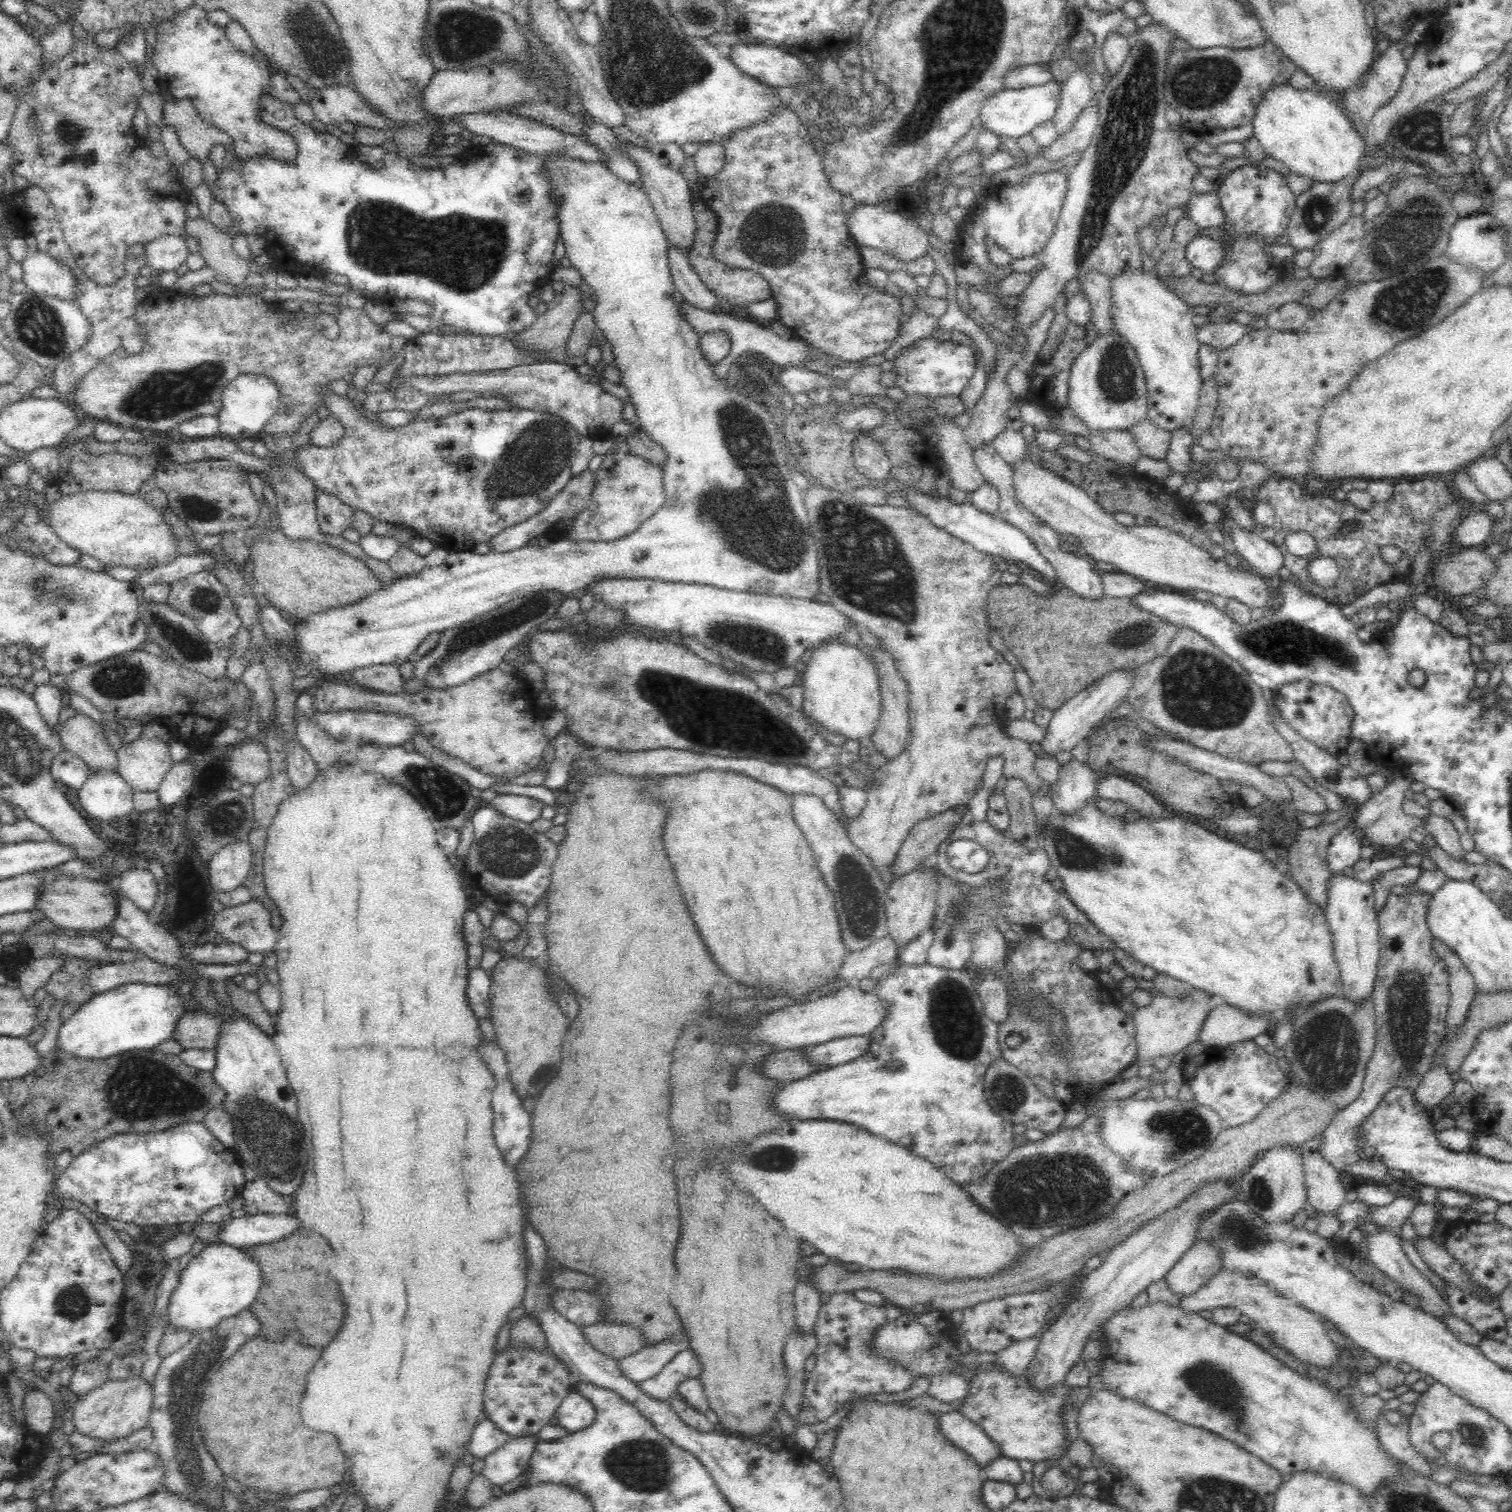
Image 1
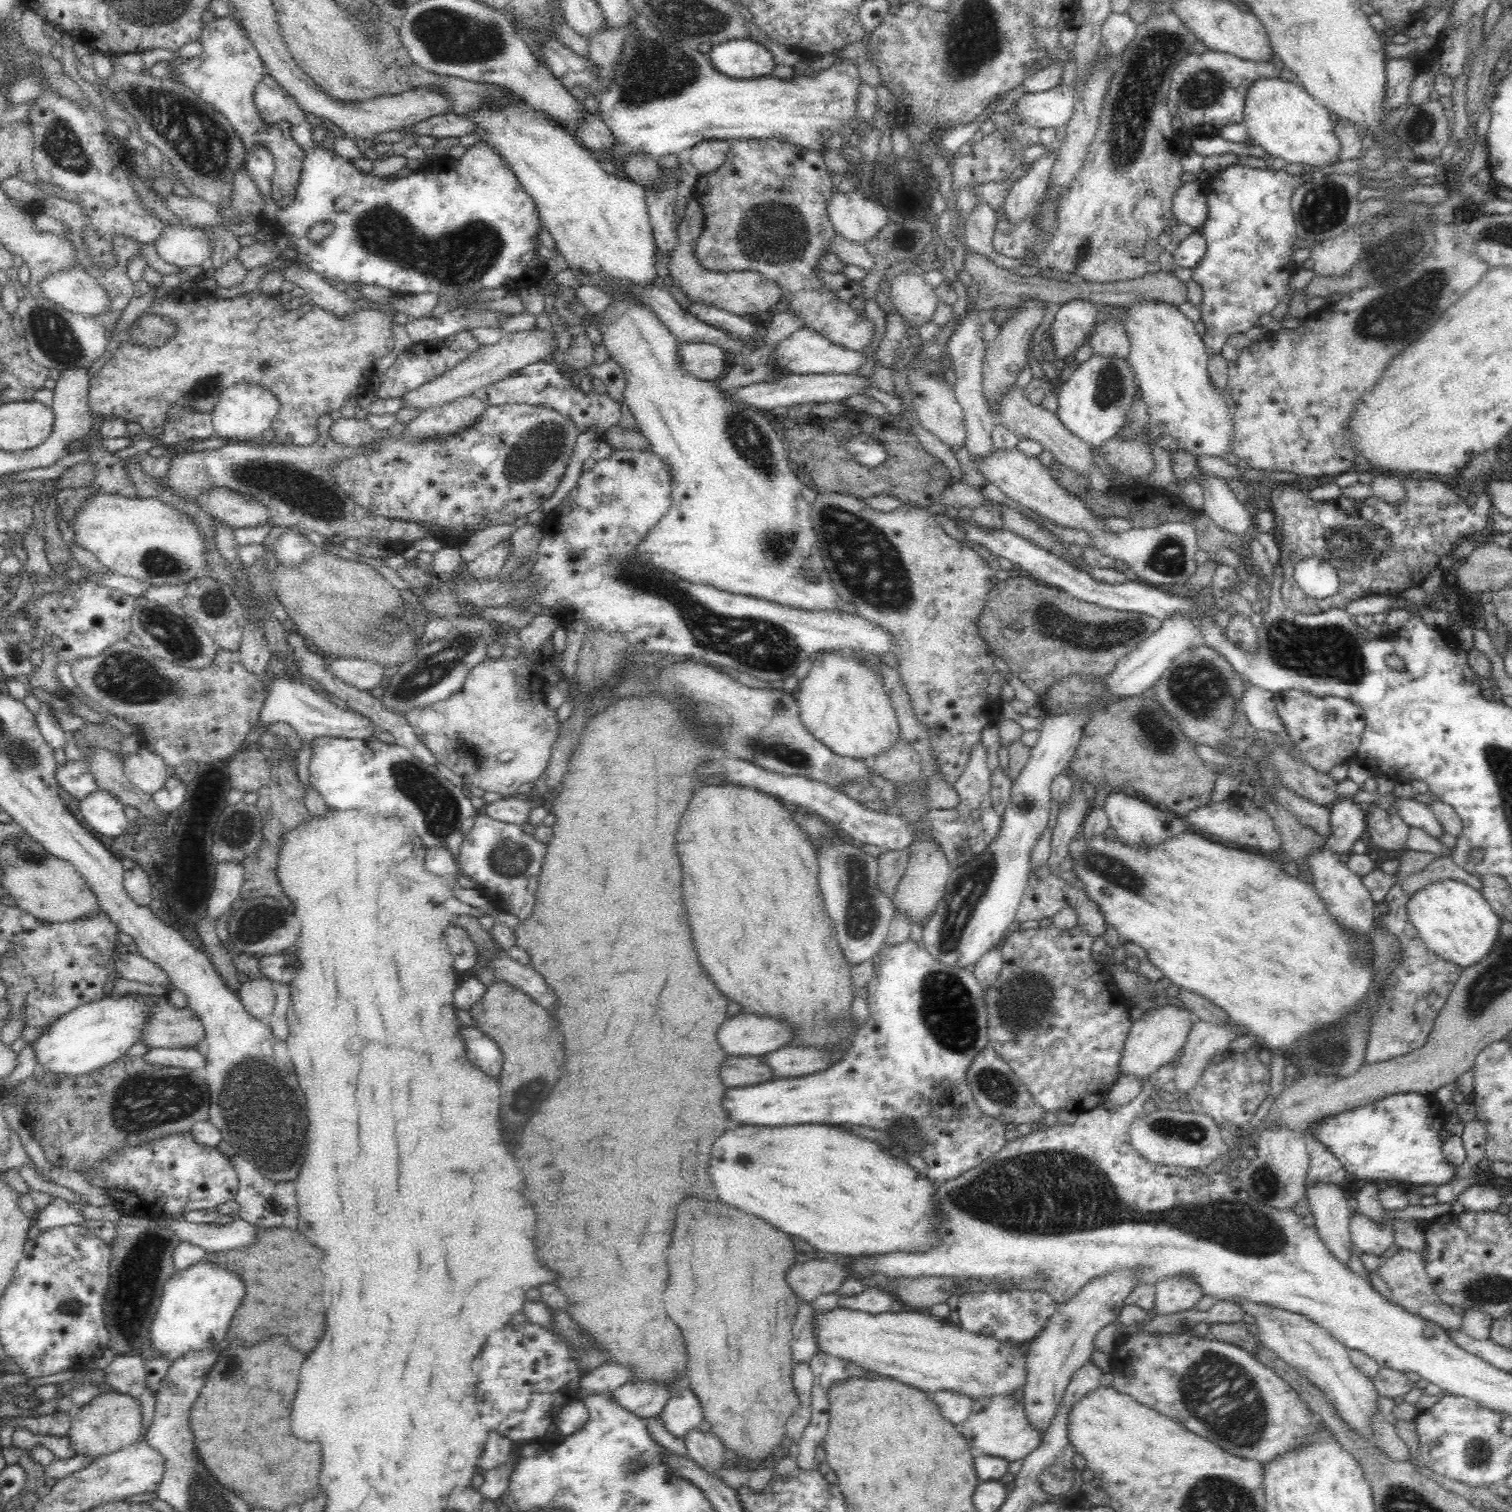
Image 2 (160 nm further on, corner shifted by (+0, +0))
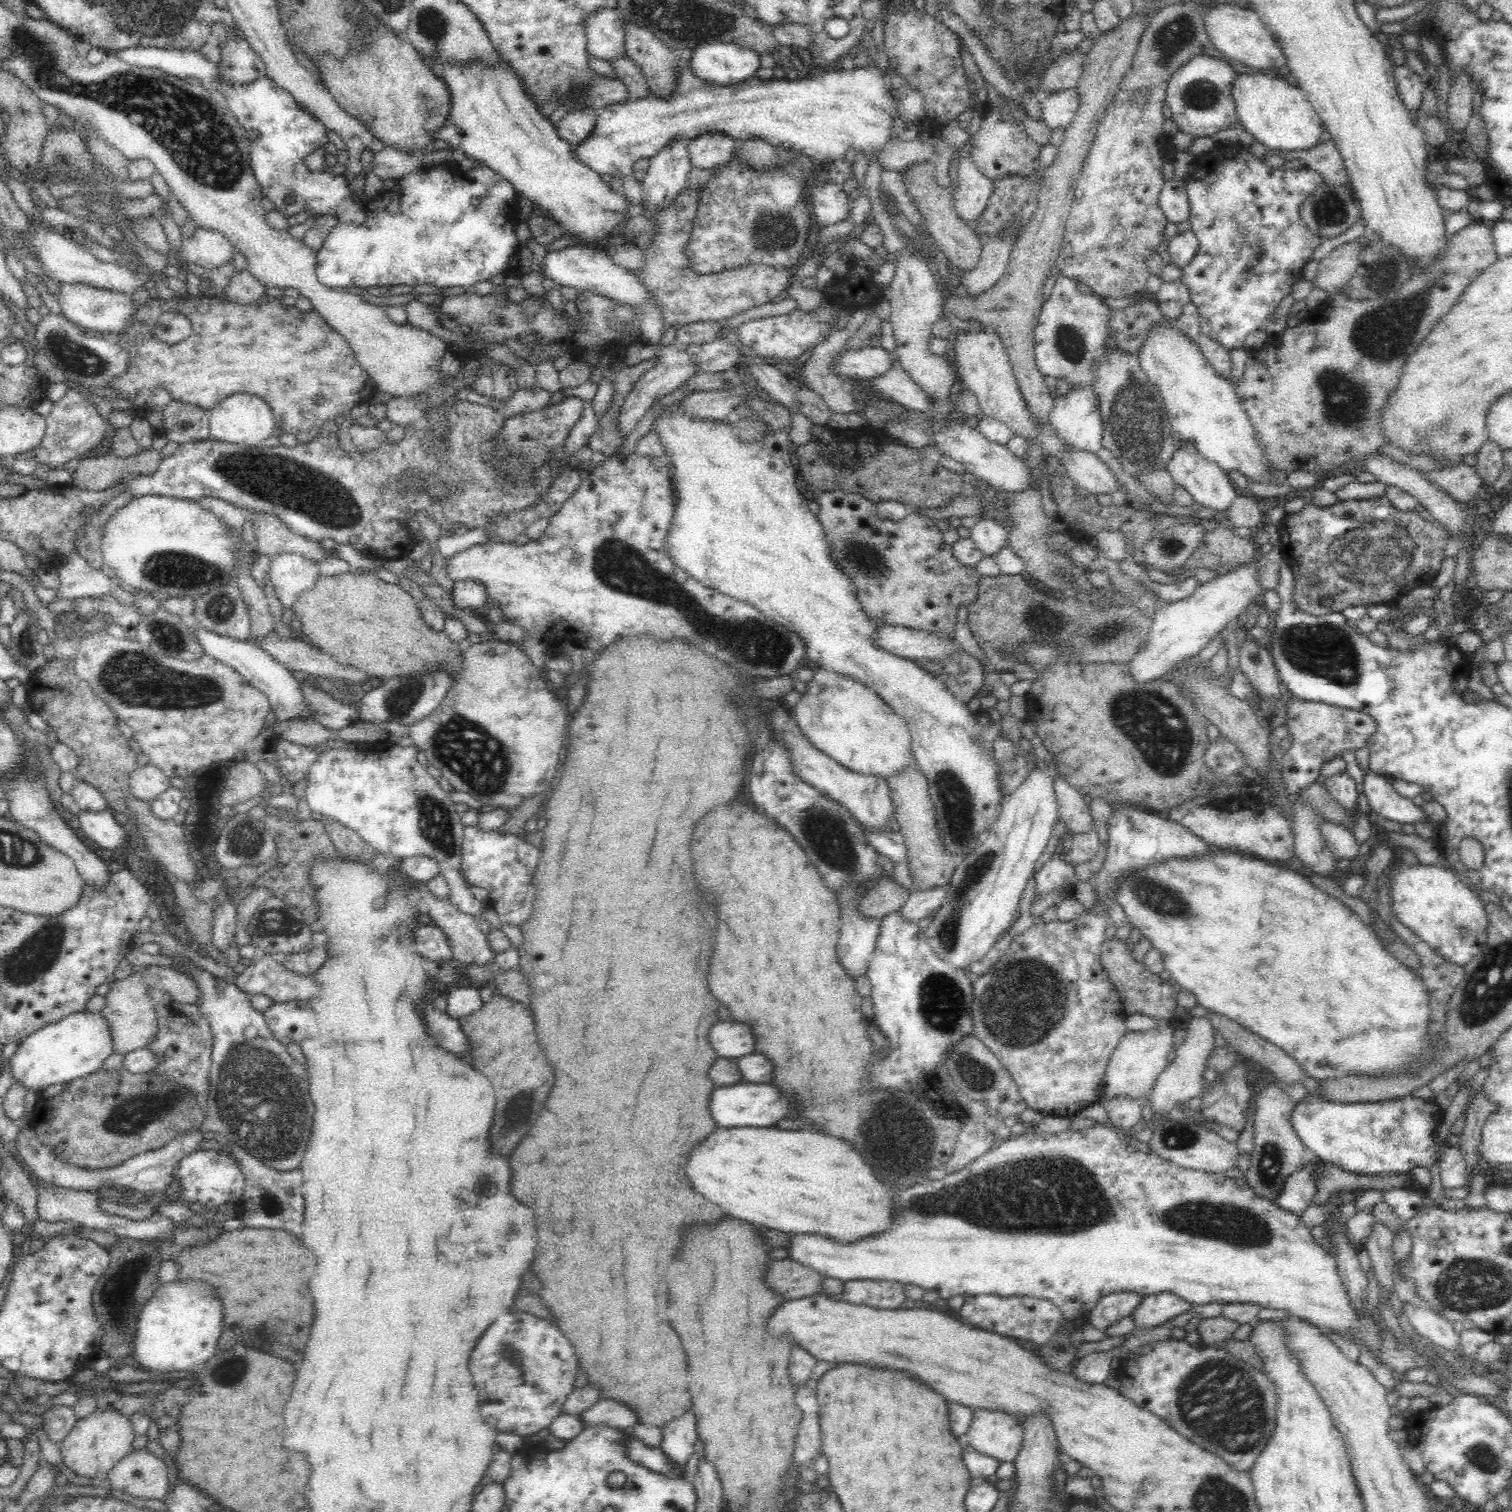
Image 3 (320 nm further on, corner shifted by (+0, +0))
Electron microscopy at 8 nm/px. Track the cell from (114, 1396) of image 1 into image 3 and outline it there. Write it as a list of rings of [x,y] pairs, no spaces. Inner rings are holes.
[[[114,1409],[97,1410],[90,1416],[77,1420],[66,1438],[60,1441],[59,1448],[63,1464],[77,1476],[102,1478],[133,1450],[134,1437],[128,1417]]]

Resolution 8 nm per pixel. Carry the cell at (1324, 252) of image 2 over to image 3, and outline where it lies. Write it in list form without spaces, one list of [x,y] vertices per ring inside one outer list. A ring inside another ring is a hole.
[[[1474,222],[1465,228],[1462,228],[1456,235],[1448,237],[1448,248],[1444,252],[1444,256],[1425,272],[1424,276],[1420,278],[1410,278],[1396,294],[1381,294],[1377,299],[1362,300],[1350,299],[1344,296],[1344,288],[1352,282],[1358,266],[1358,260],[1361,254],[1361,247],[1358,241],[1351,241],[1342,246],[1338,246],[1336,250],[1332,250],[1324,260],[1319,263],[1319,270],[1317,278],[1312,282],[1313,287],[1321,289],[1328,293],[1328,299],[1320,307],[1316,307],[1308,316],[1298,324],[1292,324],[1286,327],[1282,332],[1271,334],[1268,340],[1261,346],[1260,349],[1251,350],[1248,352],[1248,359],[1246,360],[1246,372],[1243,378],[1237,383],[1234,382],[1234,388],[1242,408],[1247,412],[1247,415],[1252,421],[1258,442],[1264,447],[1265,457],[1268,462],[1271,462],[1275,468],[1279,470],[1286,470],[1291,472],[1297,469],[1308,466],[1308,456],[1313,456],[1312,466],[1324,474],[1333,475],[1338,466],[1348,462],[1348,460],[1355,460],[1360,456],[1366,454],[1381,452],[1381,449],[1387,442],[1383,437],[1384,429],[1381,421],[1382,408],[1385,407],[1386,401],[1396,388],[1398,380],[1401,379],[1401,374],[1404,372],[1406,360],[1410,358],[1410,354],[1414,354],[1414,350],[1422,344],[1424,336],[1431,330],[1434,324],[1458,302],[1460,294],[1466,290],[1466,286],[1486,268],[1489,268],[1494,262],[1498,260],[1498,253],[1496,253],[1496,246],[1494,245],[1494,237],[1492,237],[1492,226],[1487,222]]]

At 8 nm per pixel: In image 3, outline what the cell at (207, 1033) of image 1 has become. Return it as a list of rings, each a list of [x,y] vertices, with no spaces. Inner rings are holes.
[[[140,967],[124,979],[114,979],[105,995],[105,1006],[100,1010],[106,1019],[112,1035],[112,1054],[125,1055],[133,1050],[142,1048],[154,1040],[156,1036],[156,1011],[152,1007],[152,999],[146,993],[147,984],[144,982],[145,967]]]

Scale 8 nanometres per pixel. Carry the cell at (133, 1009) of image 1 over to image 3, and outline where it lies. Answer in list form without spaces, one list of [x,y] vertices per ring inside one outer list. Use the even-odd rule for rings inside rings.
[[[100,1011],[75,1012],[58,1022],[46,1025],[36,1032],[29,1033],[17,1043],[16,1050],[6,1060],[12,1073],[12,1084],[22,1085],[26,1092],[44,1091],[46,1087],[60,1082],[82,1078],[98,1071],[105,1058],[112,1054],[112,1035],[106,1019]]]

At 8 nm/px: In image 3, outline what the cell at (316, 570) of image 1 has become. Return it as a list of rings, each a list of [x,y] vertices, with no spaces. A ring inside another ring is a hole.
[[[352,570],[333,577],[316,579],[314,588],[303,592],[290,609],[302,625],[302,637],[322,652],[346,666],[362,670],[369,678],[381,680],[392,677],[409,677],[428,671],[446,671],[452,675],[452,685],[463,667],[465,644],[452,642],[448,635],[432,630],[422,618],[420,609],[408,591],[396,584],[380,580],[370,573],[358,574]]]

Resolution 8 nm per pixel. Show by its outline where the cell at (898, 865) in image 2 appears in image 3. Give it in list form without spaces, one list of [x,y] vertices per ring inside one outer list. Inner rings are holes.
[[[882,876],[872,887],[866,889],[864,896],[856,900],[856,911],[864,917],[881,919],[886,914],[899,910],[910,893],[898,885],[894,878]]]

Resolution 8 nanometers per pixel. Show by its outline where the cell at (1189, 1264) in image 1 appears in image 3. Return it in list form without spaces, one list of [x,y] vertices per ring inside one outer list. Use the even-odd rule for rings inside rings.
[[[1161,1292],[1143,1296],[1129,1318],[1132,1318],[1136,1328],[1154,1327],[1182,1315],[1190,1306],[1192,1303],[1170,1292]]]

